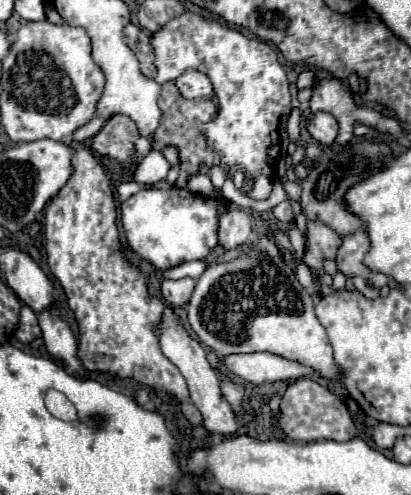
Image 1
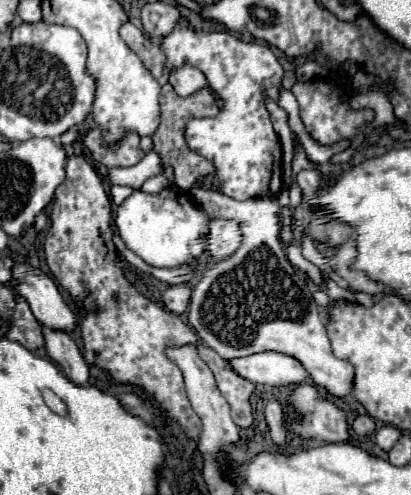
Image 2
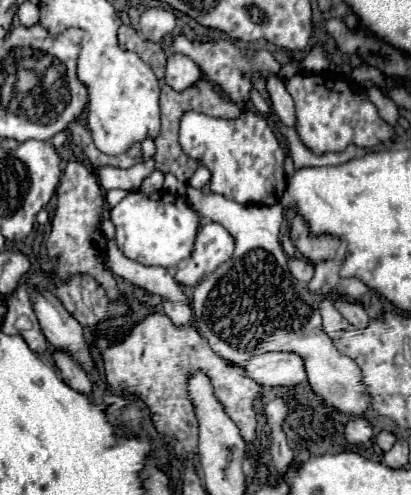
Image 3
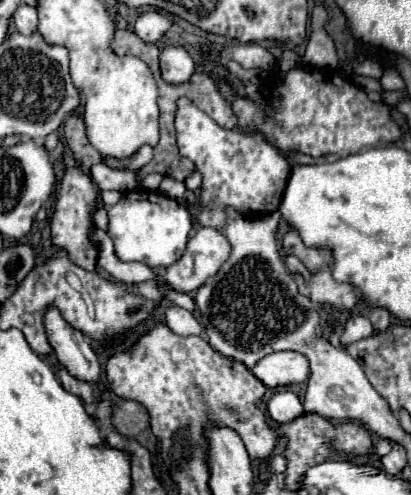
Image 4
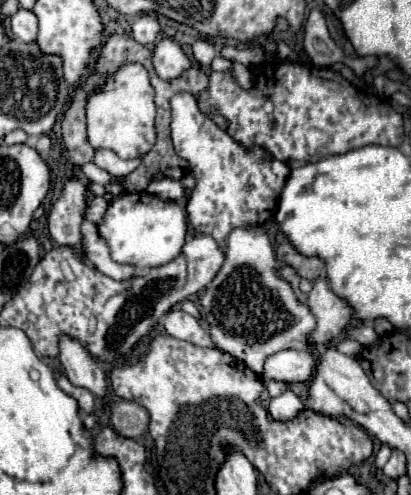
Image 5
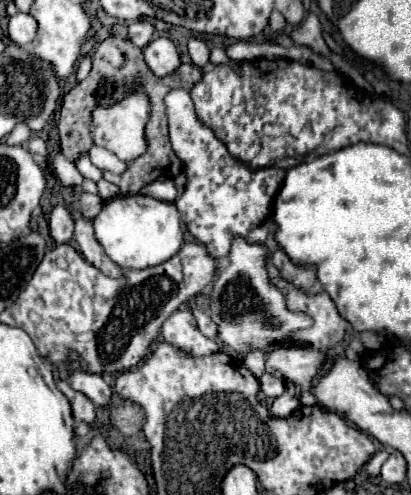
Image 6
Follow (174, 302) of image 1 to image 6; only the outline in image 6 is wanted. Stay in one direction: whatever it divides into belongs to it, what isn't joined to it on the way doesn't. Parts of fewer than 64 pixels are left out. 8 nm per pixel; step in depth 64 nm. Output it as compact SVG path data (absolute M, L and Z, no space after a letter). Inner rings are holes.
M176 310L162 326L162 338L192 356L204 356L218 352L218 342L202 336L196 328L196 320L188 310Z

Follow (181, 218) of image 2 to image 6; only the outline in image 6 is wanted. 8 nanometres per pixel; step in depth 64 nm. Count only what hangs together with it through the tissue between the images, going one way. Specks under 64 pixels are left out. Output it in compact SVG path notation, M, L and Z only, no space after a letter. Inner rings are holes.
M144 194L116 196L104 202L102 212L94 220L96 240L104 246L110 260L122 268L158 266L180 250L184 242L180 212L172 202L160 202Z

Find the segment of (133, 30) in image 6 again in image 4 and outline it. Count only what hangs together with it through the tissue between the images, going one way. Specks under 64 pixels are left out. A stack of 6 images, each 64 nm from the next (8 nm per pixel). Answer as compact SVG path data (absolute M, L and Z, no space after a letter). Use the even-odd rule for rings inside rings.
M144 12L136 20L134 32L144 40L144 42L158 42L172 26L172 20L166 18L162 12Z

